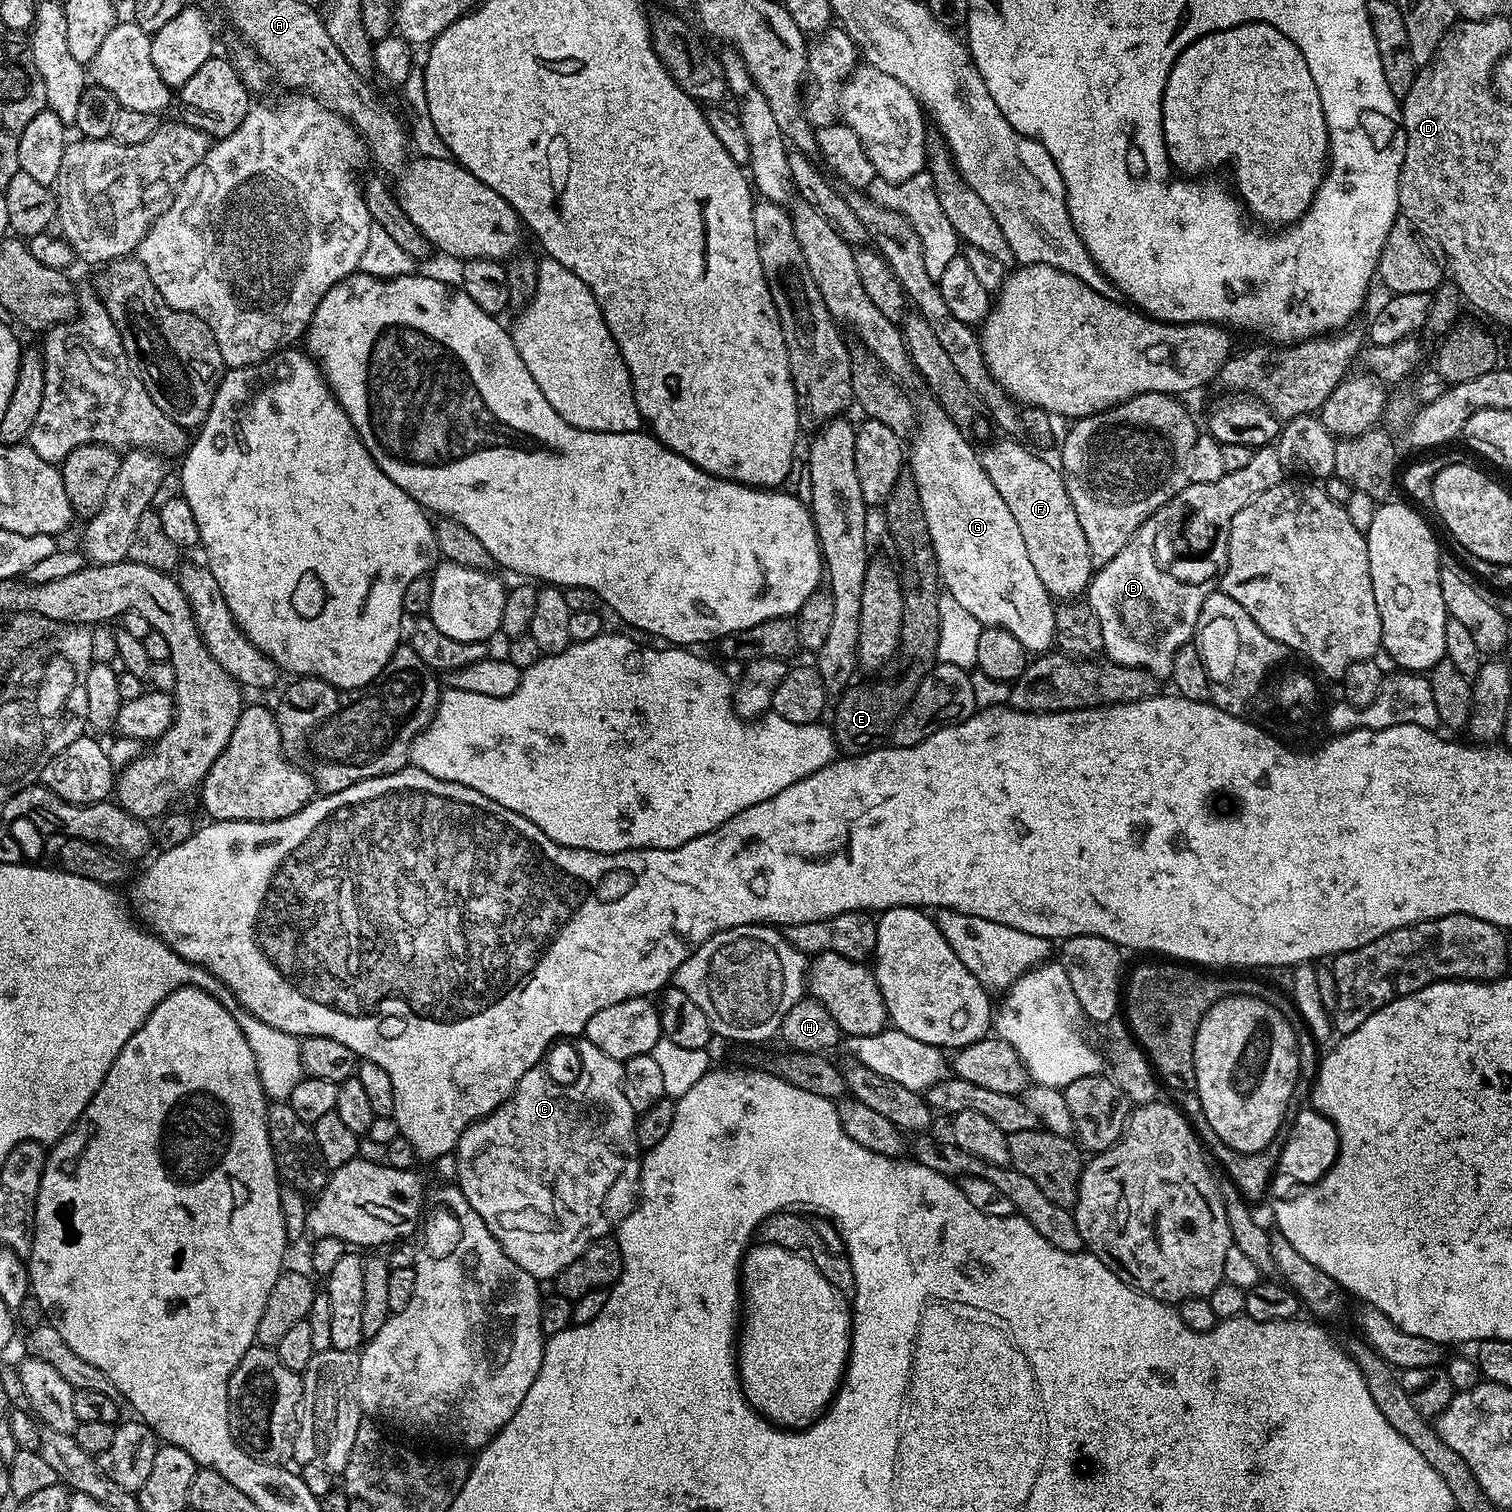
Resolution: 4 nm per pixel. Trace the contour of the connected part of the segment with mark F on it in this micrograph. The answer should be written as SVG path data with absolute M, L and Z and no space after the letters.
M1000 438L989 446L985 452L979 453L986 474L990 474L990 482L994 482L994 490L1002 494L1002 502L1006 502L1010 514L1014 514L1014 522L1018 522L1018 530L1022 530L1022 542L1026 542L1026 550L1030 554L1030 563L1038 578L1042 578L1042 586L1057 601L1072 602L1083 597L1088 591L1088 583L1094 575L1092 555L1086 546L1086 534L1082 534L1082 526L1078 522L1078 514L1074 514L1074 502L1070 502L1070 494L1064 485L1064 477L1055 463L1047 464L1040 456L1035 456L1016 438Z

